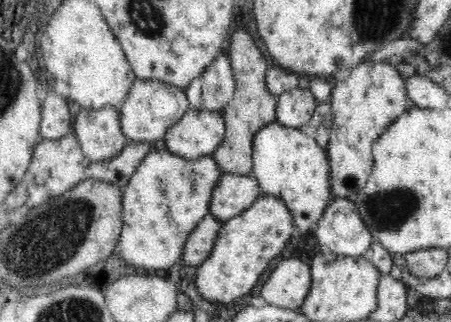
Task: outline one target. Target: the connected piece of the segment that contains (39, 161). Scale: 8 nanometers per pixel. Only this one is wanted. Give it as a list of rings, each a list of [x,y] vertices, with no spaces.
[[[63,136],[59,139],[40,139],[32,151],[32,158],[28,163],[27,171],[23,177],[28,191],[27,205],[30,208],[44,204],[55,196],[69,191],[79,182],[83,182],[89,159],[83,153],[78,139],[73,136]]]

